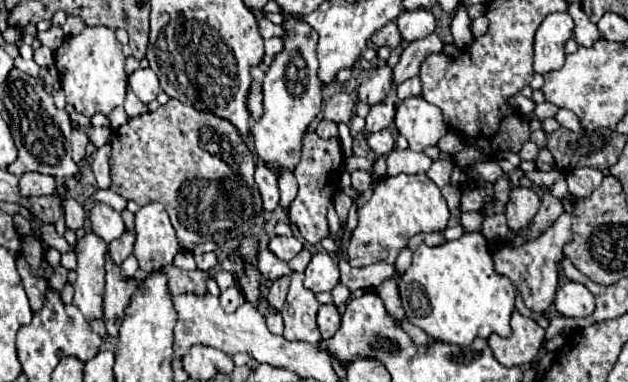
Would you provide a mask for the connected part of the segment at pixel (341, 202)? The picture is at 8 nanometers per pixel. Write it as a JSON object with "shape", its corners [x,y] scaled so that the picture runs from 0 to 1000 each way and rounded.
{"shape":[[[541,500],[532,521],[533,550],[546,589],[551,586],[554,555],[561,539],[561,521],[553,513],[548,503]]]}

